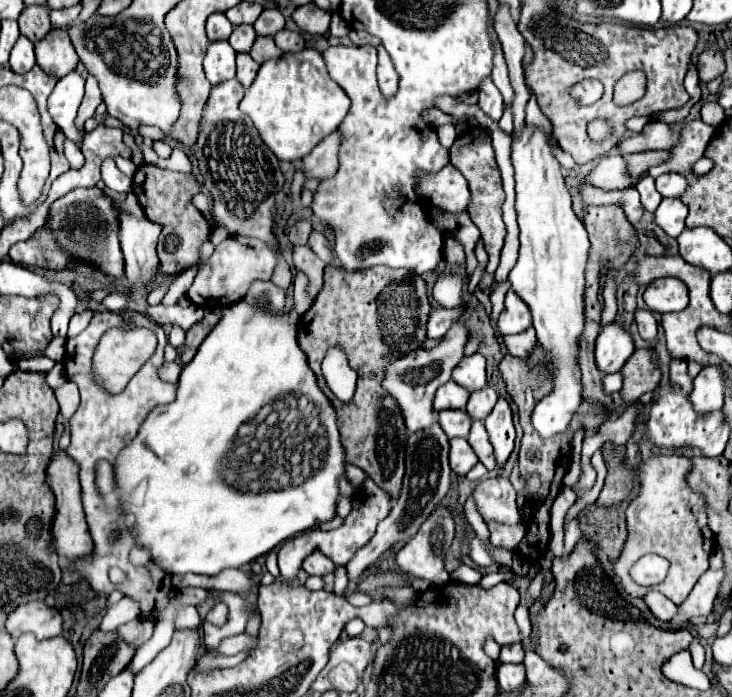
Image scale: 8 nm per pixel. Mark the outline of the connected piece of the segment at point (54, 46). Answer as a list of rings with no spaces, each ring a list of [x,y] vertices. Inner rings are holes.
[[[67,28],[51,30],[43,40],[35,42],[35,56],[37,64],[51,76],[65,76],[75,70],[79,56],[67,38]]]

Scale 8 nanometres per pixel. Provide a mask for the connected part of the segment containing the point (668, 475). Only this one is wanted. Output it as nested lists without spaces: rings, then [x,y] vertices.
[[[653,456],[641,466],[639,496],[633,498],[625,510],[629,538],[613,568],[631,596],[643,598],[643,594],[647,594],[647,588],[633,582],[629,570],[641,556],[649,552],[669,560],[671,566],[667,578],[651,588],[659,590],[675,604],[685,602],[695,582],[709,570],[709,554],[715,548],[715,536],[707,526],[707,500],[687,486],[687,474],[691,472],[691,466],[691,460],[685,456]]]

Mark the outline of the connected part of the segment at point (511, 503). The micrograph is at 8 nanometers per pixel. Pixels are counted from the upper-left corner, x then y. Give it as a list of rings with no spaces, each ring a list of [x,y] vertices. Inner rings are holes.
[[[495,476],[481,480],[475,486],[475,502],[479,514],[483,516],[485,524],[499,522],[499,524],[519,524],[521,512],[515,502],[517,492],[507,476]]]

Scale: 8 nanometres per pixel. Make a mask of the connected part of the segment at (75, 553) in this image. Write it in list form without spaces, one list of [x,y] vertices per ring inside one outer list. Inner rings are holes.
[[[55,450],[49,466],[47,466],[47,484],[51,492],[57,498],[57,514],[53,520],[53,538],[55,538],[55,548],[57,554],[73,560],[73,558],[83,558],[91,554],[93,550],[93,540],[89,536],[89,528],[85,522],[85,512],[81,506],[81,486],[79,486],[79,464],[73,458],[67,458],[65,450]]]

